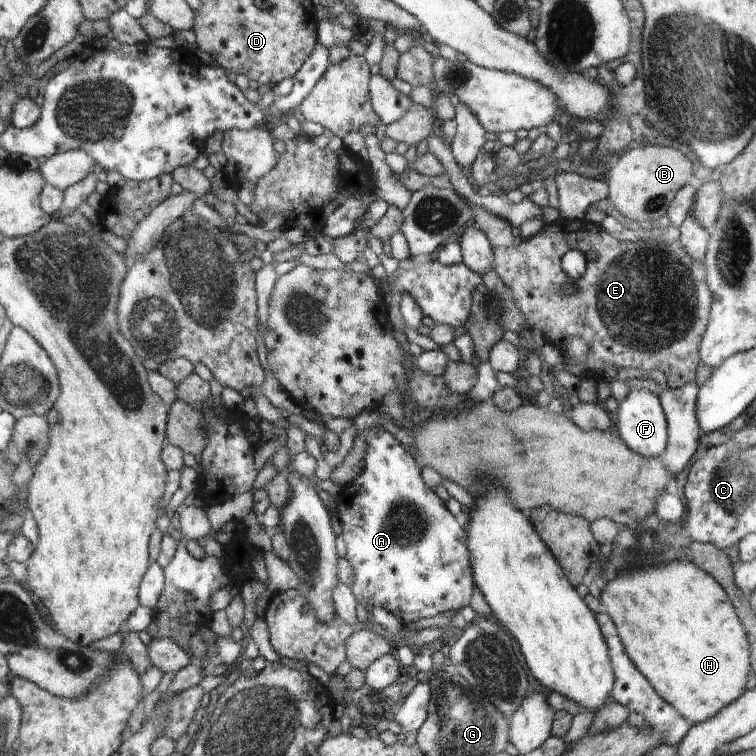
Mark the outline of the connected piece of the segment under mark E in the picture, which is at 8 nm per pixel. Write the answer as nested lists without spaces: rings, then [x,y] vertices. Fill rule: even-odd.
[[[460,194],[461,200],[465,202],[466,205],[469,205],[470,209],[473,209],[473,216],[476,217],[474,223],[476,228],[481,232],[486,234],[486,237],[491,243],[491,248],[493,251],[493,270],[499,275],[499,278],[503,281],[503,284],[511,291],[513,295],[513,300],[515,306],[520,310],[522,317],[525,319],[526,325],[528,328],[537,328],[542,332],[542,336],[546,340],[546,343],[553,344],[555,347],[558,347],[561,351],[562,356],[567,356],[572,364],[577,363],[588,373],[599,373],[592,376],[596,379],[596,384],[600,378],[604,378],[601,373],[608,371],[609,368],[614,369],[632,369],[632,368],[642,368],[642,370],[659,370],[663,372],[668,381],[669,390],[674,390],[681,388],[695,380],[696,372],[698,368],[698,363],[701,361],[699,356],[699,345],[705,332],[705,327],[707,326],[707,319],[709,318],[709,309],[712,303],[711,297],[712,294],[709,292],[709,288],[706,282],[706,268],[702,263],[698,263],[690,256],[688,253],[682,249],[682,246],[678,241],[673,244],[664,244],[654,240],[639,240],[637,242],[628,242],[614,240],[614,236],[610,236],[608,232],[603,230],[600,225],[596,225],[586,222],[584,219],[575,219],[568,221],[567,219],[559,219],[557,222],[552,224],[544,224],[542,230],[532,236],[530,239],[522,239],[522,242],[518,244],[513,244],[513,239],[515,237],[515,229],[509,224],[506,219],[502,219],[500,216],[491,214],[489,211],[486,211],[480,206],[470,203],[467,199],[464,199]],[[568,250],[578,250],[582,252],[585,256],[593,252],[596,255],[594,260],[588,260],[586,264],[586,272],[582,277],[578,279],[566,280],[568,284],[573,285],[574,293],[573,294],[564,294],[562,288],[564,287],[564,270],[562,269],[562,258],[566,255]]]

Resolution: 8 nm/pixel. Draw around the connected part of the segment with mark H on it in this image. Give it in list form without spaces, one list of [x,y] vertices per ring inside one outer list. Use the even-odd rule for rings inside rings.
[[[681,561],[662,567],[631,568],[601,586],[600,600],[634,666],[690,725],[696,725],[714,718],[745,694],[746,678],[750,674],[750,650],[746,642],[748,634],[721,584],[692,562]]]

